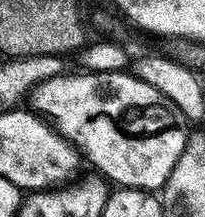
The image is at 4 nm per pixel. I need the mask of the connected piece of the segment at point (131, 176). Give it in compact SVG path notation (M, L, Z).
M123 70L120 72L84 72L79 71L78 76L69 76L63 74L61 76L53 76L47 80L42 80L35 85L28 93L28 108L29 111L35 112L36 115L42 117L47 124L51 124L53 128L63 136L70 144L73 144L78 149L79 153L91 164L95 173L101 174L111 185L121 186L123 188L141 188L143 190L161 190L165 183L168 182L168 176L172 173L172 168L176 164L180 154L183 153L186 139L188 137L188 121L185 114L181 112L176 104L170 101L156 86L150 86L146 82L142 82L140 78L131 75L129 71Z

